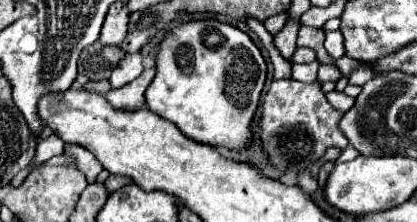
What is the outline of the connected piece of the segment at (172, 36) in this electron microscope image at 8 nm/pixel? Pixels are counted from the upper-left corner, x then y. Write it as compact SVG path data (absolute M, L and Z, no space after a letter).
M197 20L179 24L161 42L157 54L157 74L145 92L147 106L157 116L173 122L187 138L209 146L221 146L231 152L245 152L251 146L251 122L267 80L267 66L251 38L231 24L217 20Z

